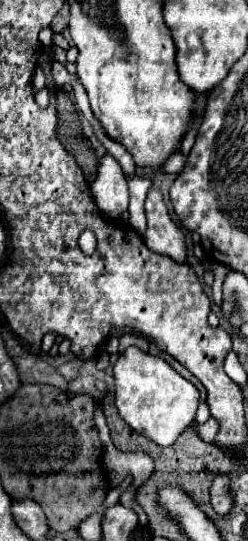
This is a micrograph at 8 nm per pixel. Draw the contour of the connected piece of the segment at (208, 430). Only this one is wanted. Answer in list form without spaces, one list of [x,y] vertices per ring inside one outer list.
[[[211,417],[206,423],[198,424],[197,432],[203,441],[211,443],[214,441],[219,428],[219,422],[215,418]]]

